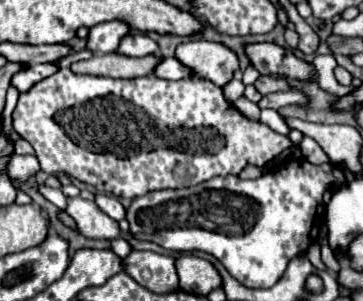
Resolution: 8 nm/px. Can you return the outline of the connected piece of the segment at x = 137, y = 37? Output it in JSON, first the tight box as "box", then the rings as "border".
{"box":[117,34,159,56],"border":[[[127,34],[121,40],[121,46],[117,48],[117,52],[125,56],[149,56],[159,52],[159,44],[147,34]]]}

